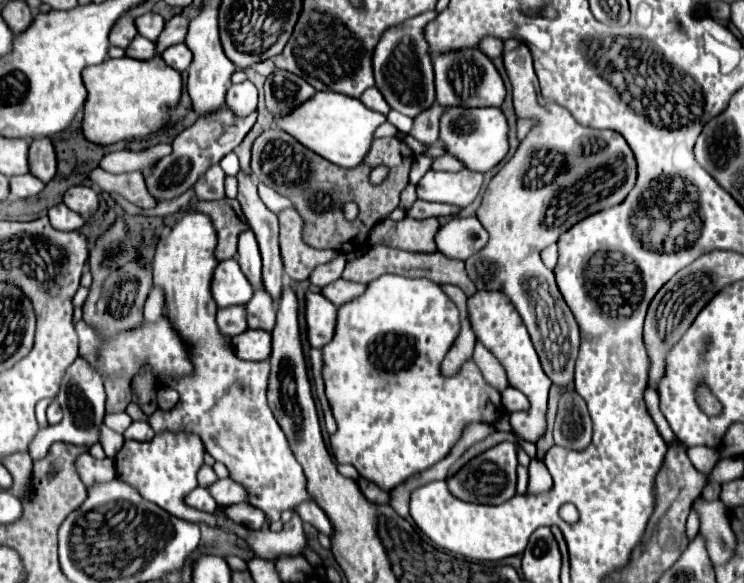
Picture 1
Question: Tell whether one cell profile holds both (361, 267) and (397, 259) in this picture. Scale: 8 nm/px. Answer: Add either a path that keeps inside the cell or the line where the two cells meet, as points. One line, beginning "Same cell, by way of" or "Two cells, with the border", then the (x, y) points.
Same cell, by way of (380, 263)

